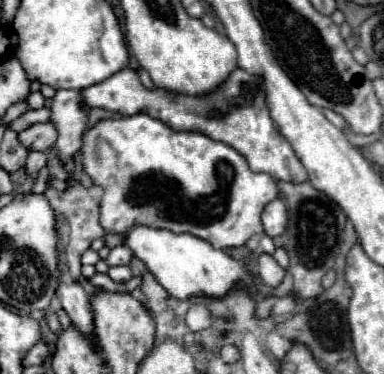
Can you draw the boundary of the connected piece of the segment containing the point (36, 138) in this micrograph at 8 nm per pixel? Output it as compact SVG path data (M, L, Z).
M32 124L28 130L20 132L20 142L24 142L30 150L46 150L54 146L54 140L58 140L58 130L54 124Z

